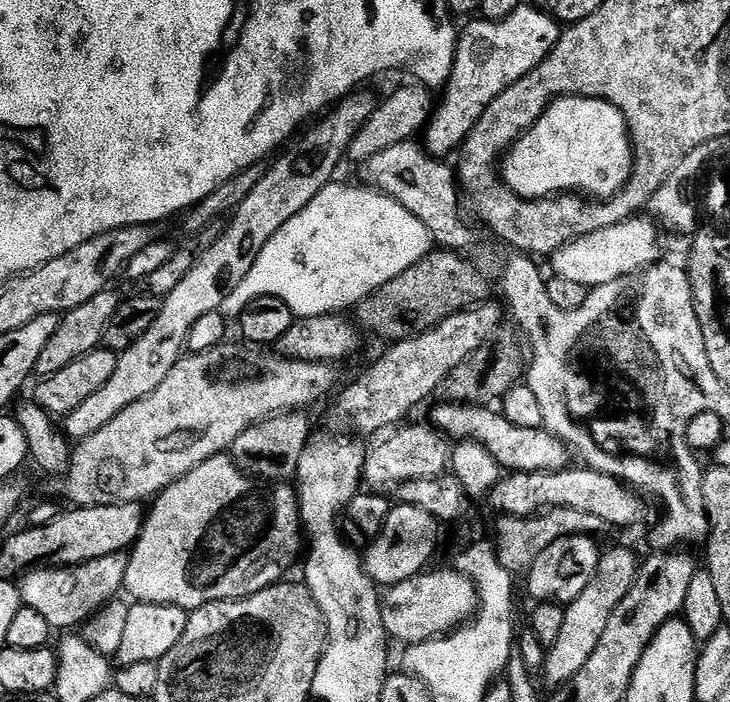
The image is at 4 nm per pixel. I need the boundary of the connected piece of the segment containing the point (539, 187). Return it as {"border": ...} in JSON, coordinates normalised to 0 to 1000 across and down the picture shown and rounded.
{"border":[[[770,137],[758,142],[737,168],[730,182],[725,182],[688,224],[688,255],[693,266],[718,285],[749,285],[763,276],[799,276],[805,282],[832,282],[842,274],[849,274],[866,246],[866,201],[860,191],[860,177],[844,152],[829,142],[816,142],[812,137]]]}

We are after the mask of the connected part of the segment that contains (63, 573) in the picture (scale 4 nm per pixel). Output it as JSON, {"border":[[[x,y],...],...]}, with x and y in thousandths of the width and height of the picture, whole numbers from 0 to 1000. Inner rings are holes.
{"border":[[[164,789],[134,795],[116,803],[99,803],[95,809],[47,809],[26,822],[27,853],[32,865],[41,869],[52,869],[52,875],[58,875],[58,880],[63,880],[63,886],[68,886],[73,897],[82,897],[82,895],[104,897],[122,885],[126,877],[132,876],[144,860],[151,859],[166,848],[174,811],[175,799]]]}

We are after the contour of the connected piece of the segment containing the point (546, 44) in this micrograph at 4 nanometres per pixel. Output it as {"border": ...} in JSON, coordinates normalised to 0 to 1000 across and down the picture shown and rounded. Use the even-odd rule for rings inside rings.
{"border":[[[723,3],[715,4],[692,28],[652,27],[637,46],[634,41],[629,47],[622,100],[605,127],[608,138],[604,142],[601,138],[578,189],[579,209],[589,222],[614,225],[618,217],[629,218],[666,151],[736,97],[759,71],[770,44],[760,23]]]}

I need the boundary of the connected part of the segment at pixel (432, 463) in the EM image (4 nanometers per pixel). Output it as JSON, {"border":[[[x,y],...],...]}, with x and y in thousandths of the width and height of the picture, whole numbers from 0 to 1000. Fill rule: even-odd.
{"border":[[[585,603],[563,604],[553,607],[560,610],[542,613],[549,615],[538,614],[533,627],[523,628],[511,644],[508,640],[500,648],[496,689],[505,702],[537,704],[549,689],[563,684],[595,684],[599,678],[610,677],[616,661],[615,623]]]}

